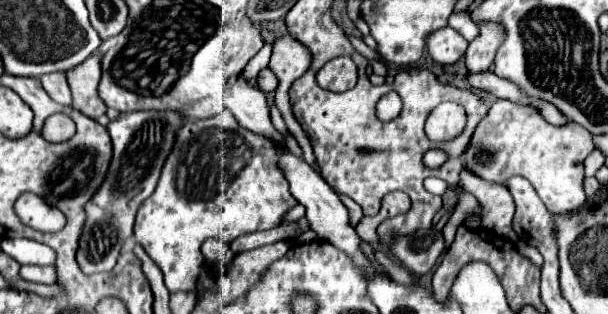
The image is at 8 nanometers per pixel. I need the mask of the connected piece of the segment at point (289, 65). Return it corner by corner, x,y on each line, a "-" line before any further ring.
282,36
272,46
272,58
270,58
268,68
276,74
276,78
280,82
276,88
276,106
286,120
286,128
296,136
296,140
304,152
304,160
310,160
312,168
318,170
316,158
314,158
312,148
310,148
310,140
306,138
304,130
298,126
298,122
292,114
290,102
288,102
290,84
310,68
310,62
312,62
312,56
310,56
306,46
296,42
292,36

